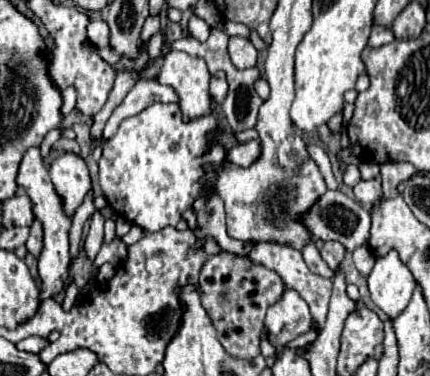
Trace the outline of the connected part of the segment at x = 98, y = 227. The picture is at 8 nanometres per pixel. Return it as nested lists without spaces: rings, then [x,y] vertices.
[[[94,212],[94,216],[90,218],[90,232],[84,242],[84,250],[88,258],[96,258],[102,242],[104,242],[104,216],[100,212]]]

